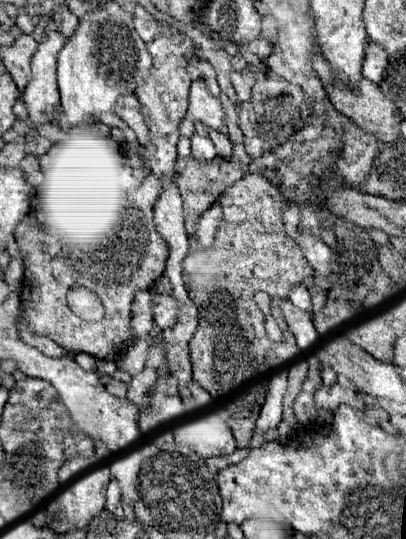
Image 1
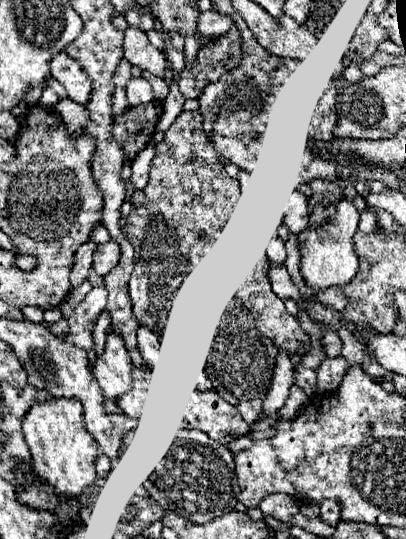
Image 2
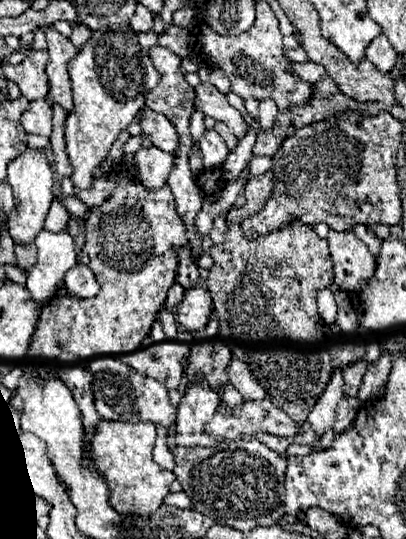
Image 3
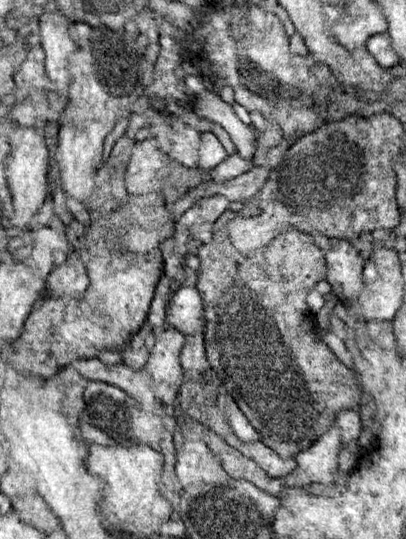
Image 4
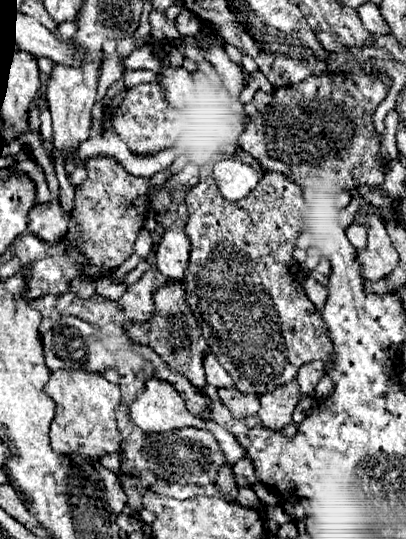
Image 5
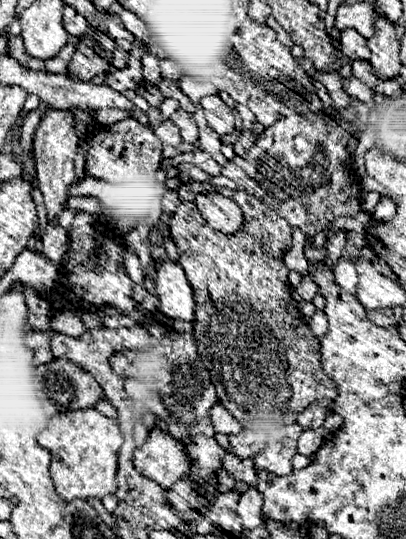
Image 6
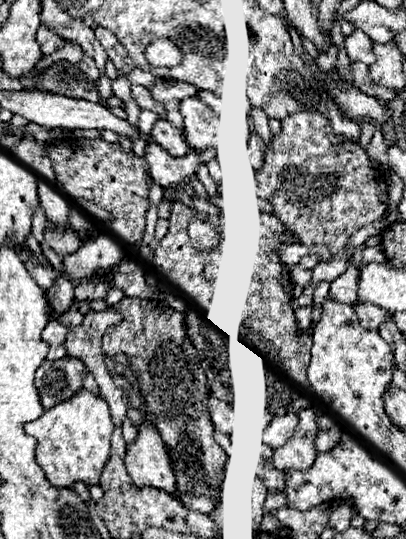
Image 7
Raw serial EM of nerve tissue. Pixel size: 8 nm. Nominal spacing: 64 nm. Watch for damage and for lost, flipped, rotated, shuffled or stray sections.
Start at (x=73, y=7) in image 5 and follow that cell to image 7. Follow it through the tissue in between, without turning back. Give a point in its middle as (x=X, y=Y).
(x=16, y=42)

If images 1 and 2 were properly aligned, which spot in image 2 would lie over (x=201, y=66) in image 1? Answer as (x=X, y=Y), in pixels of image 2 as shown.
(x=135, y=15)

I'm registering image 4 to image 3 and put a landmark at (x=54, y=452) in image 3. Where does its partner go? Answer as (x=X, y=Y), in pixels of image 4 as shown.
(x=47, y=485)

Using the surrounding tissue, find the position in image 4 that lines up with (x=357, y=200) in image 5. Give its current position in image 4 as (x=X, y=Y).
(x=372, y=244)

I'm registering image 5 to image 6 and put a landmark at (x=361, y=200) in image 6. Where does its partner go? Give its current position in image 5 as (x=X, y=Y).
(x=387, y=171)

